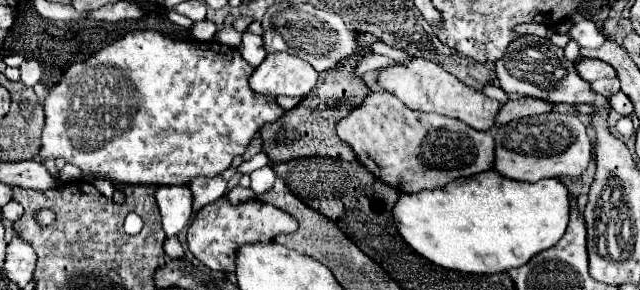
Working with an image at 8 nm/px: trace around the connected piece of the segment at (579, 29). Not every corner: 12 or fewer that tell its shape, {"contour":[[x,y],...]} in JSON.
{"contour":[[581,20],[569,36],[583,48],[599,48],[605,36],[595,22]]}

